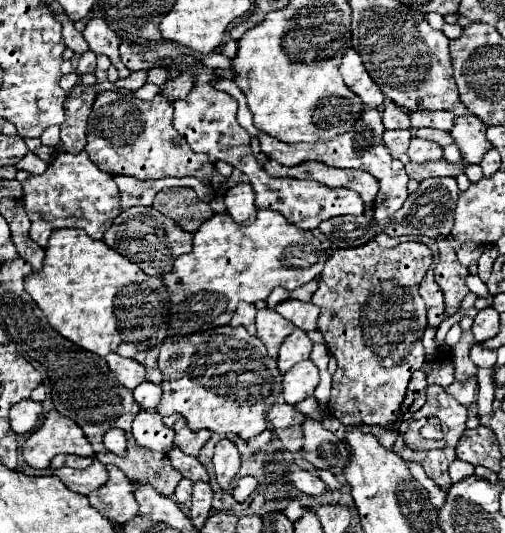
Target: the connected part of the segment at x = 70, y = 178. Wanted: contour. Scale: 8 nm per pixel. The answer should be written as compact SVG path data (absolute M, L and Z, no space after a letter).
M86 151L72 155L60 153L44 175L30 175L20 183L24 193L24 209L32 221L32 241L46 247L50 233L56 229L54 221L61 221L64 228L84 229L92 239L102 239L112 221L122 213L120 195L112 175L102 173L86 155Z

